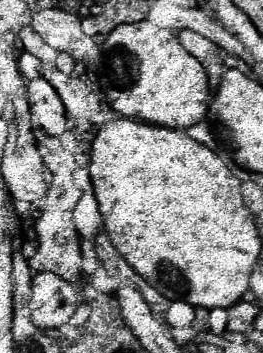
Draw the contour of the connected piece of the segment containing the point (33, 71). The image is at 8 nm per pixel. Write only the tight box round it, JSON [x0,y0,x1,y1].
[18,50,40,82]

